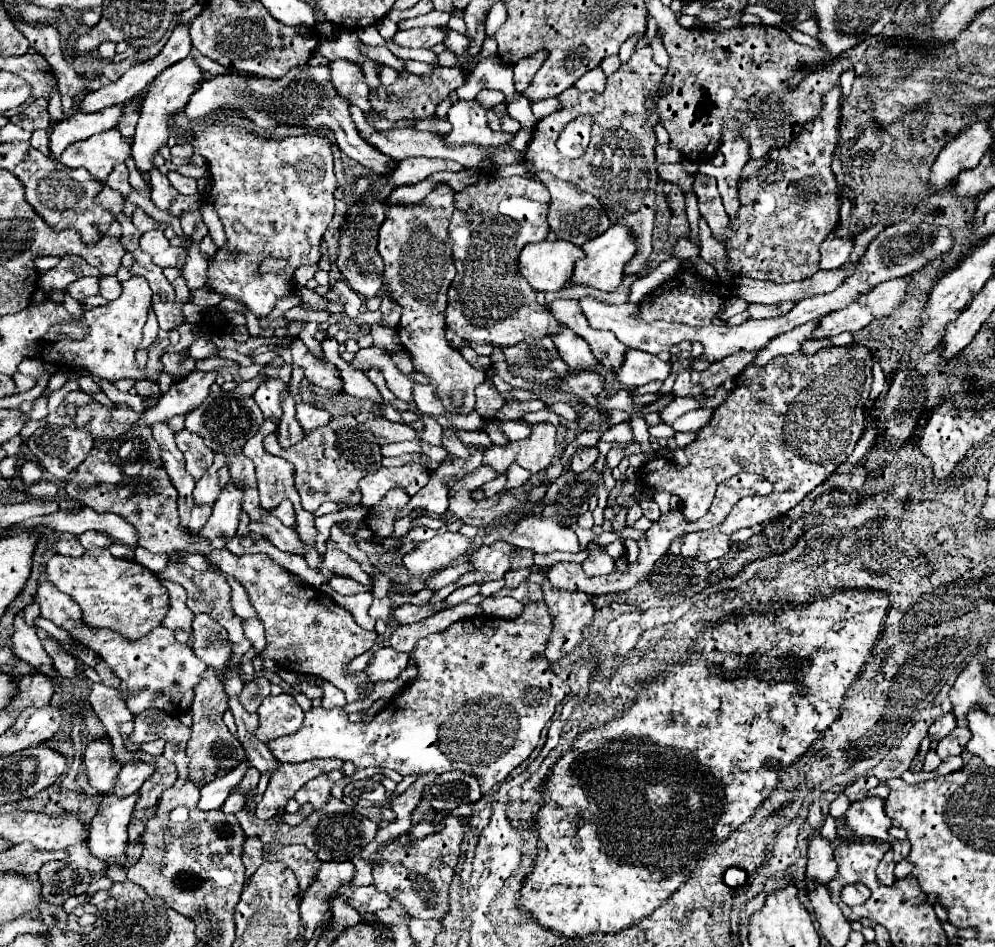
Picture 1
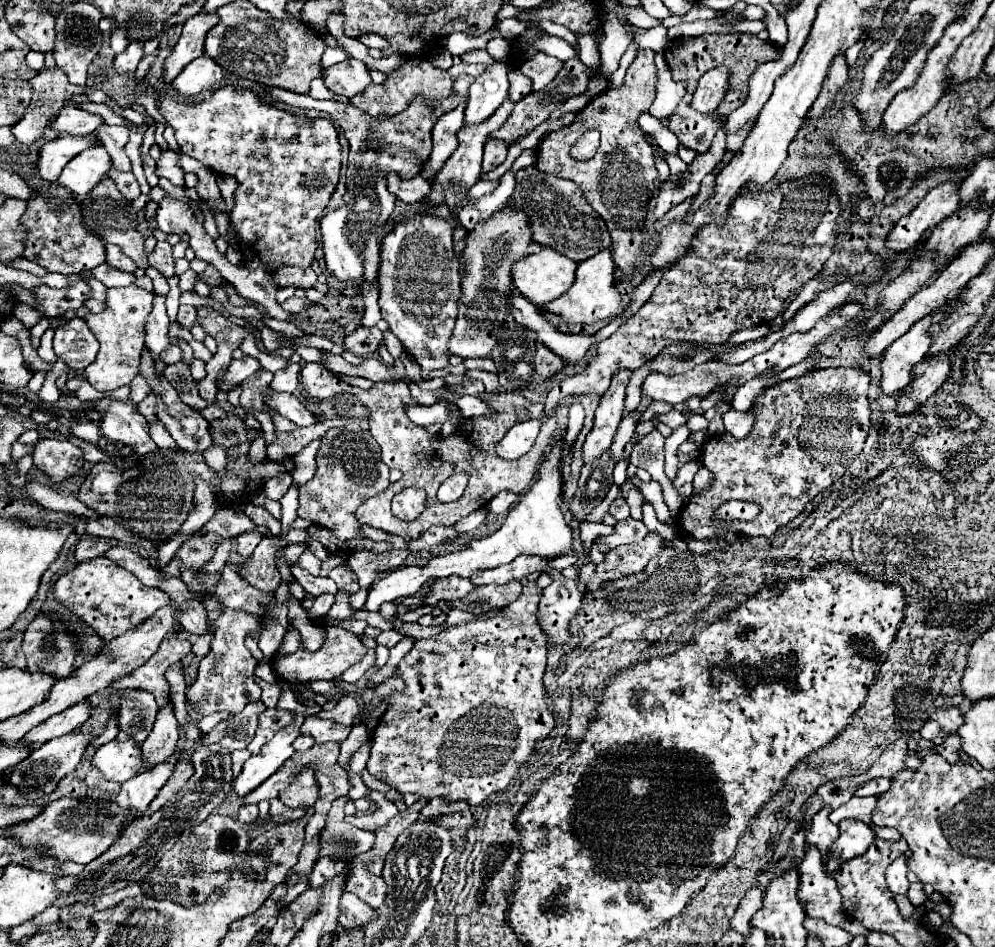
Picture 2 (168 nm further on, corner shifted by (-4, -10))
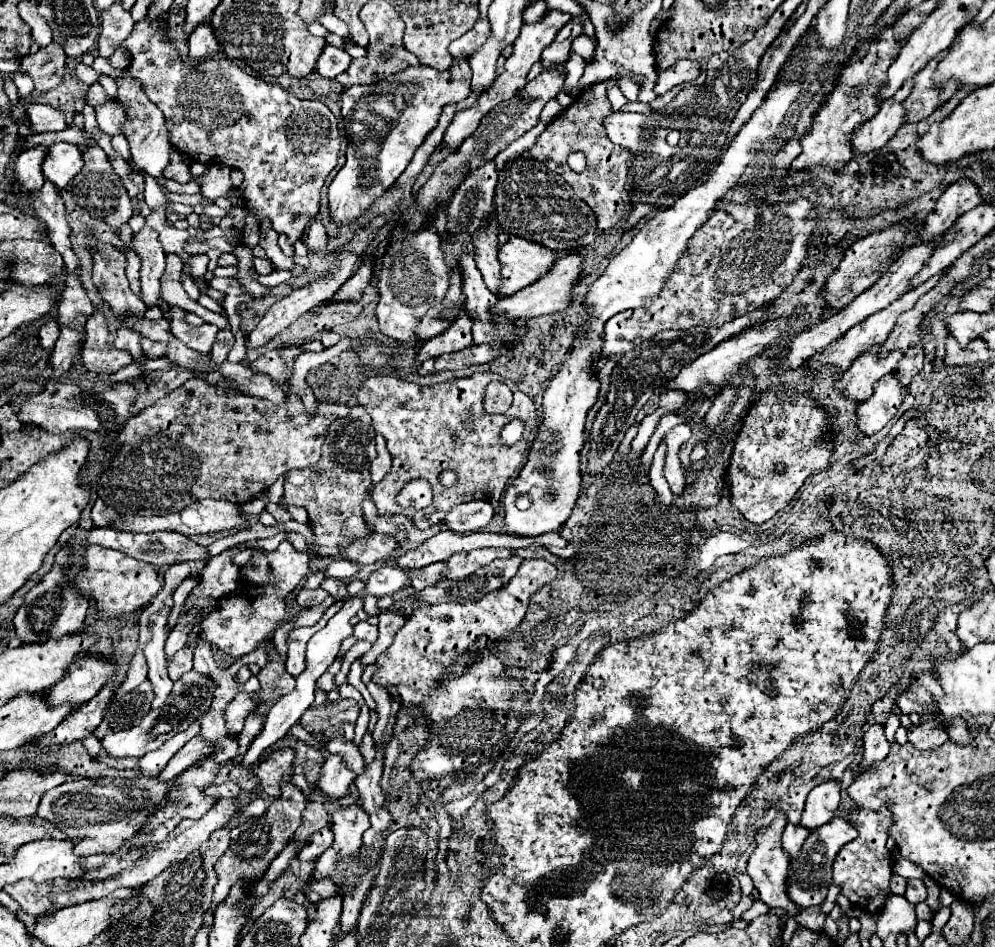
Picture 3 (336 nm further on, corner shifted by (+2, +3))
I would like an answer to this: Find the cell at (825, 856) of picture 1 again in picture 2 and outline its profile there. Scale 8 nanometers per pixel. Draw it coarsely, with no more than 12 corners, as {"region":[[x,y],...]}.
{"region":[[831,808],[813,816],[807,844],[827,858],[839,828],[829,820]]}

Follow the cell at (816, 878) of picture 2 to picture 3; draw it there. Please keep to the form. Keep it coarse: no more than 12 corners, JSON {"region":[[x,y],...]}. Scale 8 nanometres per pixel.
{"region":[[787,823],[783,831],[783,849],[791,857],[799,853],[811,831]]}

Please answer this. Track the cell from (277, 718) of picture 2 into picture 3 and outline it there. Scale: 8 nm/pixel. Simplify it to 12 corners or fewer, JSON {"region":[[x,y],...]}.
{"region":[[251,713],[245,721],[239,743],[247,751],[251,739],[263,727],[263,717]]}

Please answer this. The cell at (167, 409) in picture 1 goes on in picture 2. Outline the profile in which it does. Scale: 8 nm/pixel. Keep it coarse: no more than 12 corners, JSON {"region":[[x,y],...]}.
{"region":[[251,356],[233,360],[223,382],[237,386],[257,370]]}

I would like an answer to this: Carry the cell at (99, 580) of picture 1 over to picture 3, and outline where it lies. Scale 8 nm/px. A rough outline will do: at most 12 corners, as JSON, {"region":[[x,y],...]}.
{"region":[[91,545],[75,587],[103,617],[133,613],[161,581],[113,549]]}

